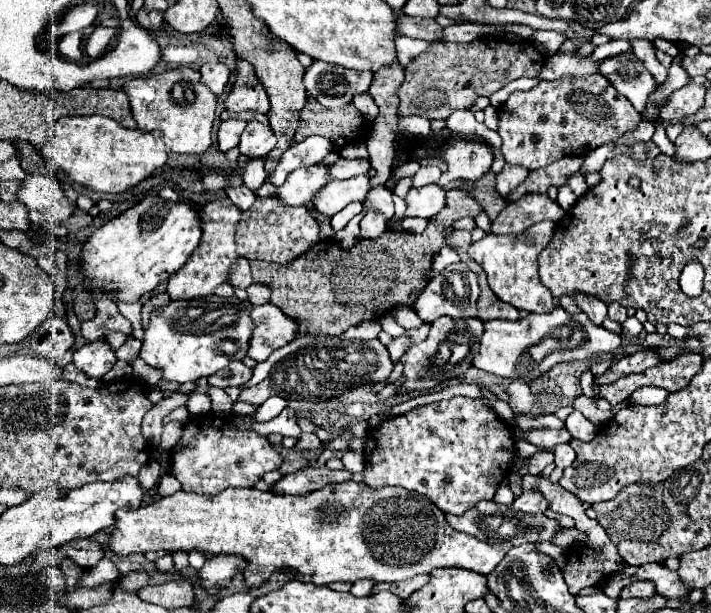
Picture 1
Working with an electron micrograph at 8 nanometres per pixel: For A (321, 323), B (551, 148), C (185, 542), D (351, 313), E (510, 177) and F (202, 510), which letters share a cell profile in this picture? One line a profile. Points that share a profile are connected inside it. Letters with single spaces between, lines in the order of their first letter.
A D
B
C F
E

